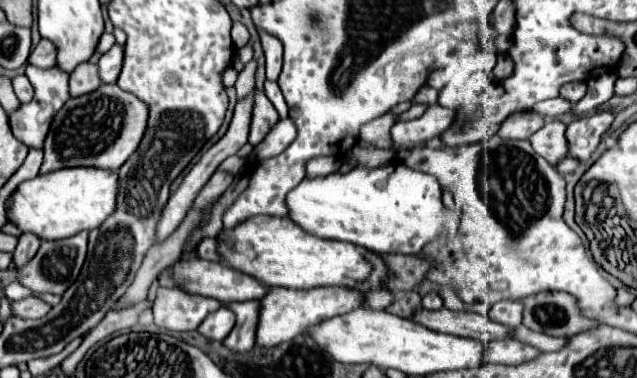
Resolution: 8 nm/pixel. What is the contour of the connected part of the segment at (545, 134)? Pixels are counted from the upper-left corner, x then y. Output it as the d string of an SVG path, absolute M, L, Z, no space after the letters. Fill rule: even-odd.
M548 122L548 124L544 124L538 132L534 132L528 138L532 148L542 158L546 158L552 166L556 166L568 152L564 130L566 130L566 124L562 124L562 122Z

